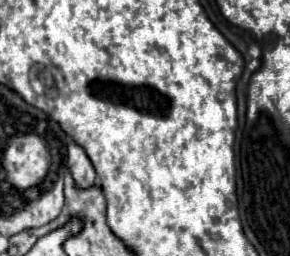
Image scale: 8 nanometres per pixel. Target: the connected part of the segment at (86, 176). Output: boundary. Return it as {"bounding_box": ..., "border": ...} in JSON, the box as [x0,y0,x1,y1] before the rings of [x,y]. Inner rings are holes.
{"bounding_box":[68,141,96,189],"border":[[[74,141],[68,143],[68,169],[70,169],[78,189],[88,189],[94,185],[96,171],[92,167],[86,151],[80,145],[76,145]]]}

